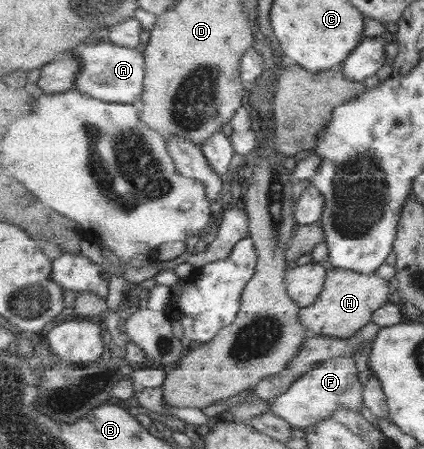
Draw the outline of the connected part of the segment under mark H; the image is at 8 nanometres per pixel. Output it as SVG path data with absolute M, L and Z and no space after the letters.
M330 266L321 296L314 304L301 308L298 321L309 335L346 339L373 322L373 313L388 303L391 292L388 281L377 272L360 273Z

